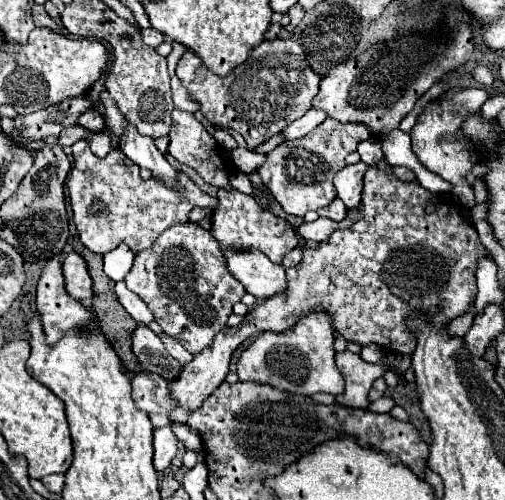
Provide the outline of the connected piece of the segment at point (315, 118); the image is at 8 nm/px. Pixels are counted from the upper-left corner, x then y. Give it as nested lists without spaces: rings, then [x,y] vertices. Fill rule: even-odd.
[[[310,109],[302,119],[290,123],[290,127],[286,127],[286,131],[282,131],[282,137],[284,141],[290,141],[290,139],[298,139],[306,133],[310,133],[314,127],[318,127],[328,115],[322,115],[322,111],[318,109]]]

